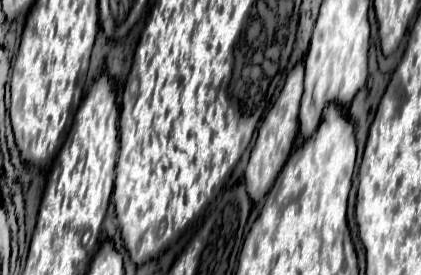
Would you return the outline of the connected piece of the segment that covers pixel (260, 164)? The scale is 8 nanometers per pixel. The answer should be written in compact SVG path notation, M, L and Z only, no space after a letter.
M299 62L289 72L287 82L281 90L281 96L275 100L273 108L267 112L267 116L263 118L263 122L259 126L257 142L255 142L255 148L251 152L251 158L249 158L249 164L247 164L247 170L245 170L245 186L247 186L247 192L249 192L253 202L265 200L267 192L275 184L281 168L285 166L285 162L291 154L291 148L293 148L293 142L295 142L295 136L297 136L297 130L299 130L297 114L299 114L301 94L303 94L303 62Z

